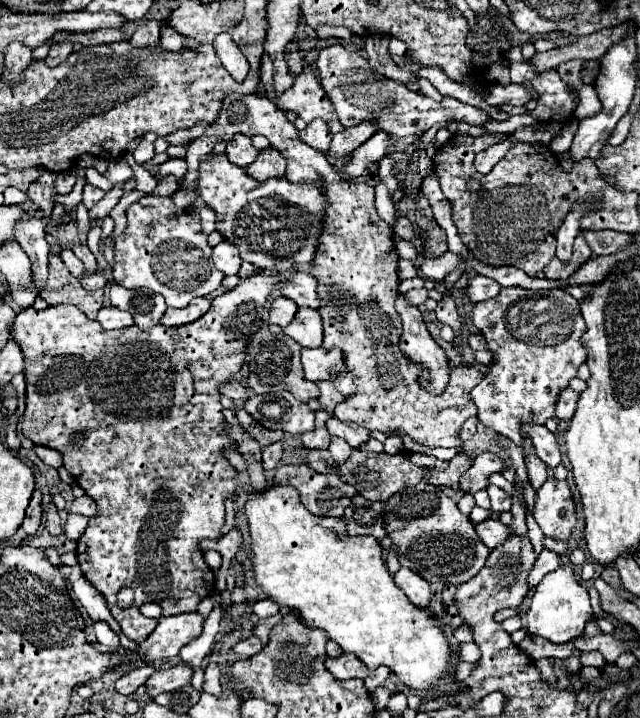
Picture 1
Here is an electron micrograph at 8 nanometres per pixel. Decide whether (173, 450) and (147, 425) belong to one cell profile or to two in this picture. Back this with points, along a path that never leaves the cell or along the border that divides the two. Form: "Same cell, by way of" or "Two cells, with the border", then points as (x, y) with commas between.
Same cell, by way of (161, 441)

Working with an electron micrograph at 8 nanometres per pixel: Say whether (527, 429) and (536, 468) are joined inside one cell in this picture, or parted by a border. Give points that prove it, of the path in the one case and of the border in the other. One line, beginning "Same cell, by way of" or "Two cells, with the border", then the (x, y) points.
Two cells, with the border (523, 438), (530, 439), (538, 458), (547, 467)

